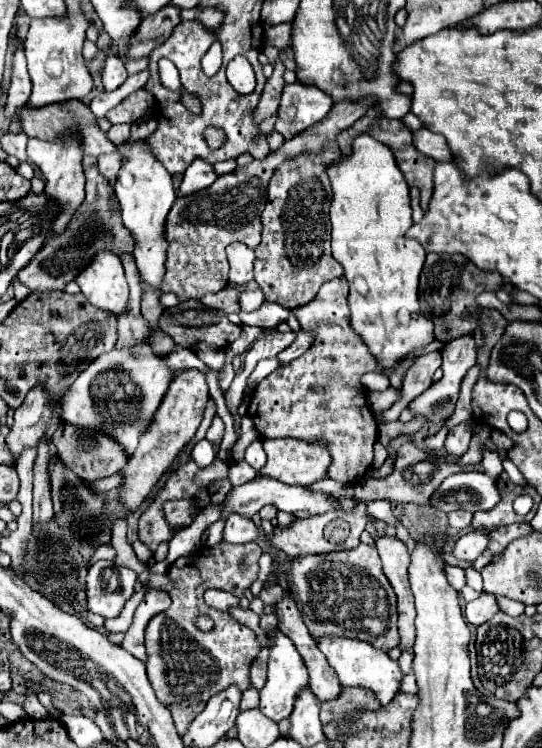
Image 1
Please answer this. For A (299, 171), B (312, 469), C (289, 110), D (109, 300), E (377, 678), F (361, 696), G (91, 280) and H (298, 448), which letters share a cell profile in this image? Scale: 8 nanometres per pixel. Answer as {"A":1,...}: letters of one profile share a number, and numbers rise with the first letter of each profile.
{"A":1,"B":2,"C":3,"D":4,"E":5,"F":6,"G":4,"H":2}

